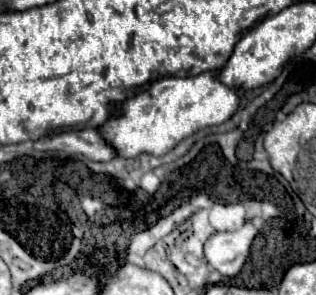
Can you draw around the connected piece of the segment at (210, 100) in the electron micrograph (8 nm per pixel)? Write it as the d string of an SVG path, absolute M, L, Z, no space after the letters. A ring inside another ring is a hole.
M206 71L200 73L196 77L164 77L154 81L146 91L142 91L140 95L124 101L122 105L122 115L120 117L112 117L106 121L104 127L100 127L100 133L104 135L104 139L118 151L120 157L138 157L140 153L148 153L148 155L166 155L170 149L174 149L182 139L194 135L198 129L204 127L212 127L212 125L220 125L224 121L228 121L240 107L240 97L236 93L236 87L228 87L218 79L216 71Z

